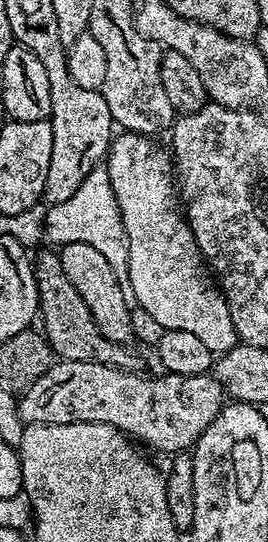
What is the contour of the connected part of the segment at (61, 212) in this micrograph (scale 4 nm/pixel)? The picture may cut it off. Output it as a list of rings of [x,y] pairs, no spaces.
[[[99,166],[84,178],[80,190],[68,198],[68,202],[51,204],[44,212],[44,236],[51,245],[61,246],[72,242],[88,242],[88,246],[96,246],[108,266],[116,270],[116,278],[120,282],[120,290],[124,290],[124,302],[135,303],[134,291],[128,278],[128,246],[126,245],[126,231],[120,214],[120,206],[116,194],[110,185],[110,178],[105,167]]]

